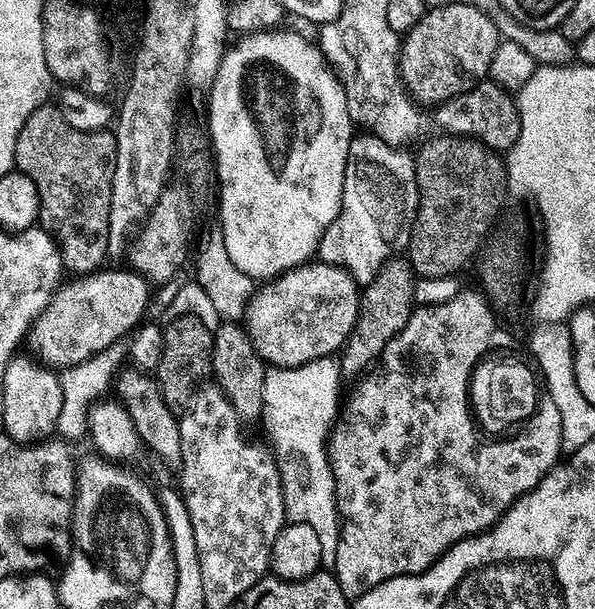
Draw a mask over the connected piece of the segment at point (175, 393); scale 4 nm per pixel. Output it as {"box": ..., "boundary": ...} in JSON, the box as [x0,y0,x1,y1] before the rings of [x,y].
{"box":[153,315,213,412],"boundary":[[[185,315],[177,316],[171,323],[164,325],[162,332],[161,358],[153,374],[165,404],[169,404],[171,410],[183,412],[191,405],[196,391],[212,377],[213,331],[205,328],[197,317]]]}

